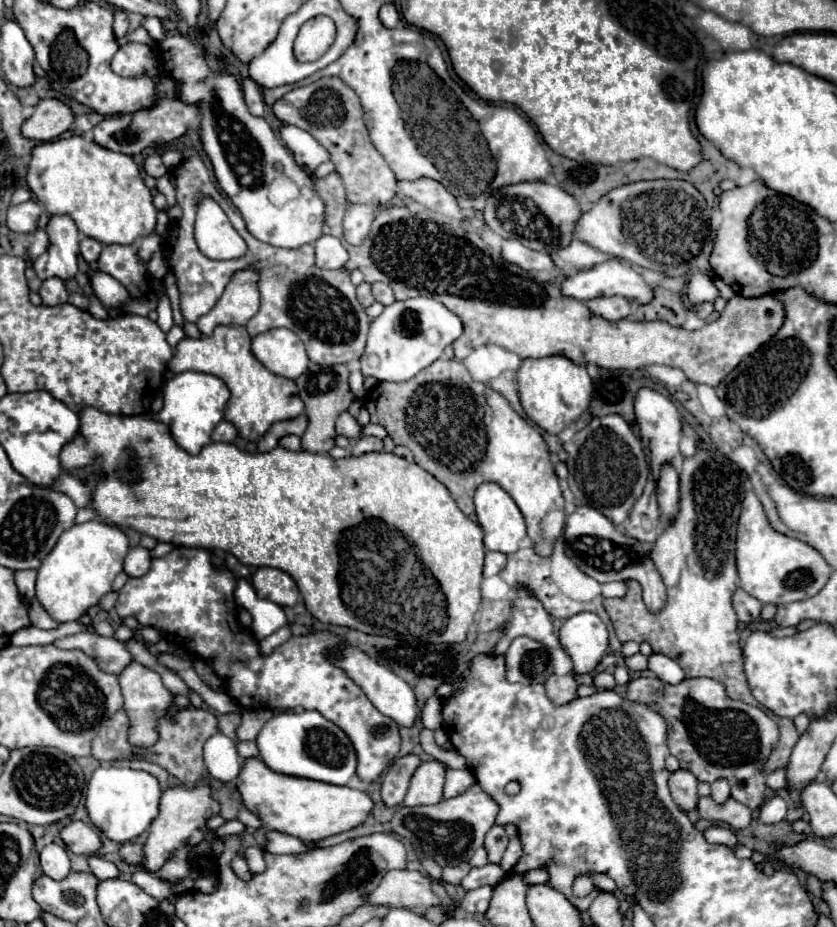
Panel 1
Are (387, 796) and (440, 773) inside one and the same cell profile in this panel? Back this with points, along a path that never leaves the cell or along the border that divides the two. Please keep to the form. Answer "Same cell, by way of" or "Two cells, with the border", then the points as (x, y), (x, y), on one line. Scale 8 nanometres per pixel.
Two cells, with the border (403, 805), (412, 776), (425, 759)

